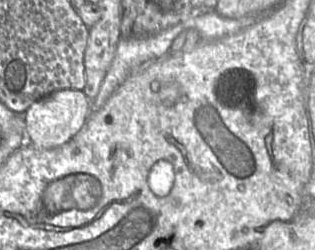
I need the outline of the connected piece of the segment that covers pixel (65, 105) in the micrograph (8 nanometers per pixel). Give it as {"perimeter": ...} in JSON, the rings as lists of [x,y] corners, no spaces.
{"perimeter":[[[63,89],[34,102],[25,113],[26,141],[37,147],[52,149],[71,140],[83,127],[90,115],[91,102],[83,91]]]}

